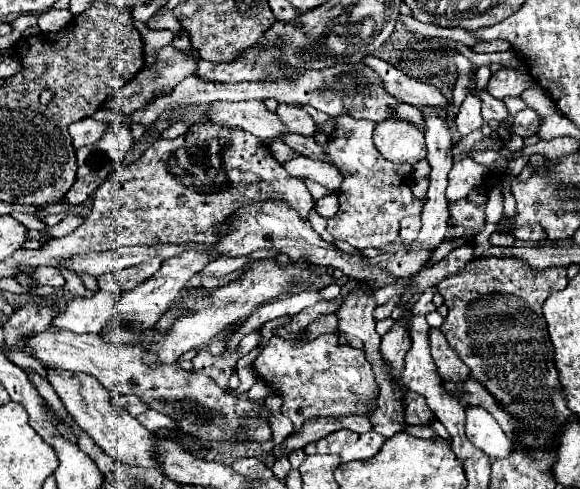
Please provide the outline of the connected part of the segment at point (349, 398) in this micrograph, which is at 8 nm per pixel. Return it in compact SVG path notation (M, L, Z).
M335 333L321 335L303 347L297 347L295 341L271 337L265 345L259 345L259 349L261 353L253 367L257 375L275 389L275 393L283 395L285 403L281 413L293 421L295 429L301 429L303 421L309 417L349 417L355 413L369 415L375 411L379 387L371 375L365 351L347 343L339 345L339 337Z

